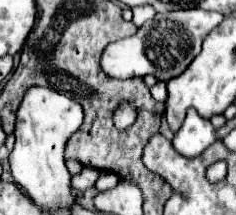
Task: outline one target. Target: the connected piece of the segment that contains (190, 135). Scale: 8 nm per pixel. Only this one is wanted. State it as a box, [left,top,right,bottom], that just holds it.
[172,109,216,157]

